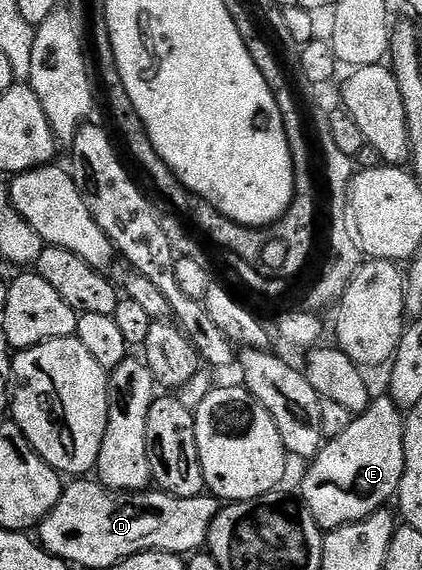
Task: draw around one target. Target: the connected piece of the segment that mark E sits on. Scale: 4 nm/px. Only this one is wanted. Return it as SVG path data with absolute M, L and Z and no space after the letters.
M374 399L363 415L350 421L339 437L329 439L306 466L300 498L326 532L363 521L396 496L405 468L405 420L392 399Z

